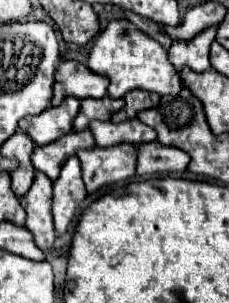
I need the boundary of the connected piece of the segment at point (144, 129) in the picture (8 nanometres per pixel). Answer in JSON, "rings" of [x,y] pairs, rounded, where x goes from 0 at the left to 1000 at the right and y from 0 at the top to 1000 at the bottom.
{"rings":[[[568,393],[541,406],[402,399],[393,432],[410,439],[428,485],[480,485],[480,479],[515,479],[515,472],[603,479],[603,472],[646,472],[646,465],[681,459],[672,426],[655,426],[646,413],[629,413],[603,393]]]}

